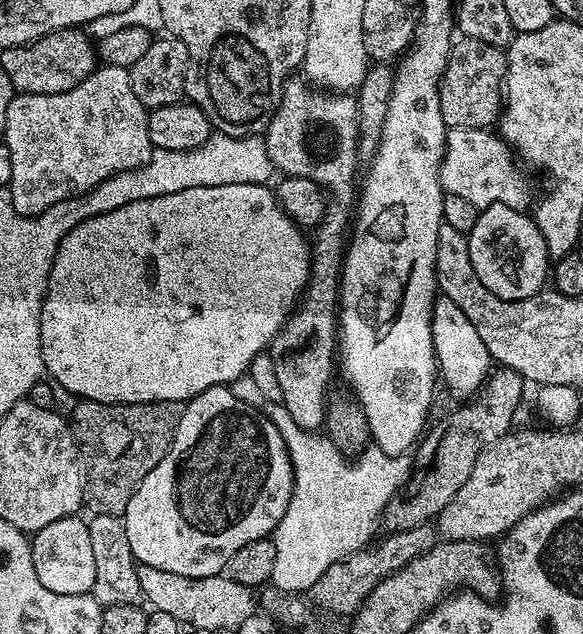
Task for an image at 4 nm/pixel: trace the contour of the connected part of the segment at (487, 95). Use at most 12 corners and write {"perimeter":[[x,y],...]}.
{"perimeter":[[459,38],[439,89],[448,129],[490,129],[505,103],[504,49]]}

